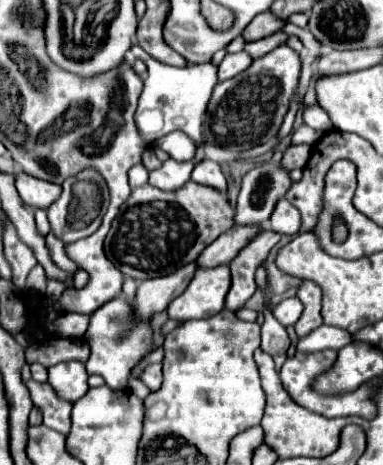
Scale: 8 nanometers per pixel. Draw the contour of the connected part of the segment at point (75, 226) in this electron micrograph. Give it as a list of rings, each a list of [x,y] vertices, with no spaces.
[[[85,168],[79,174],[69,176],[61,186],[63,186],[63,192],[47,210],[47,214],[49,214],[51,230],[65,244],[71,244],[75,240],[91,236],[101,226],[101,218],[105,216],[107,206],[109,206],[109,190],[103,176],[95,168]]]

